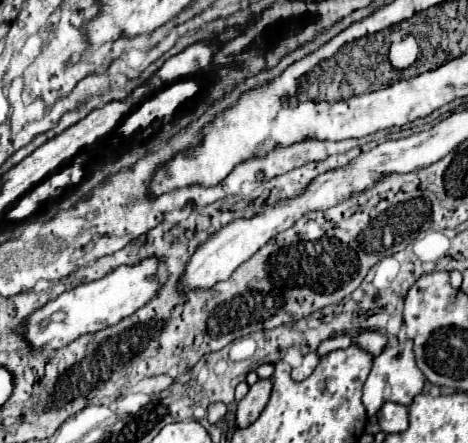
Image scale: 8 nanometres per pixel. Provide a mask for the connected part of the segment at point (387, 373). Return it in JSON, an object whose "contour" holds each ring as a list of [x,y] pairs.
{"contour":[[[392,338],[388,342],[388,346],[384,346],[384,350],[374,358],[370,376],[364,384],[364,396],[362,396],[362,402],[364,402],[368,416],[374,416],[378,412],[378,408],[388,400],[408,406],[412,402],[412,398],[422,392],[426,378],[424,378],[422,370],[416,366],[416,356],[414,356],[412,346],[414,346],[412,340]]]}

